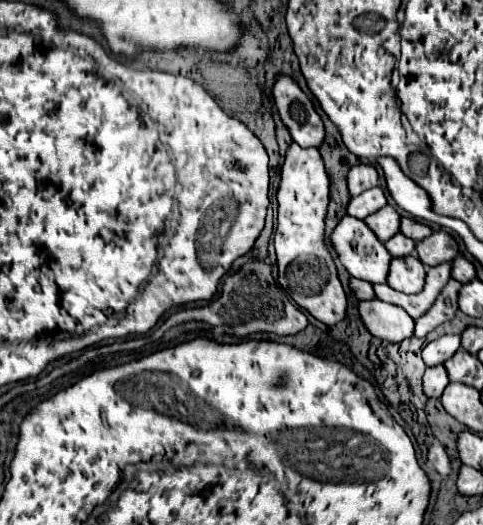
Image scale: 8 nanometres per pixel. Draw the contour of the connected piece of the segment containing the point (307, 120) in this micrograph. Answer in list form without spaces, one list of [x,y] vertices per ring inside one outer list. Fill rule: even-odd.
[[[287,74],[275,76],[271,98],[279,112],[281,122],[285,124],[285,128],[291,132],[291,138],[299,146],[319,148],[323,144],[325,138],[323,122],[315,112],[309,96],[299,88],[299,84],[291,76]]]

